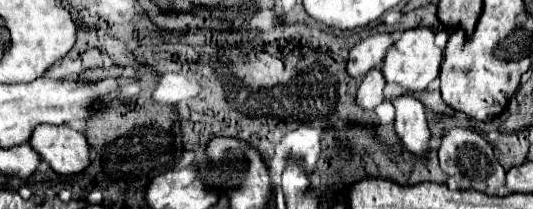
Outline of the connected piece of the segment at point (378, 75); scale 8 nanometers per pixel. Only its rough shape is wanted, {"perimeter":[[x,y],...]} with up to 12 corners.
{"perimeter":[[375,67],[361,79],[357,103],[375,109],[385,99],[385,77]]}

